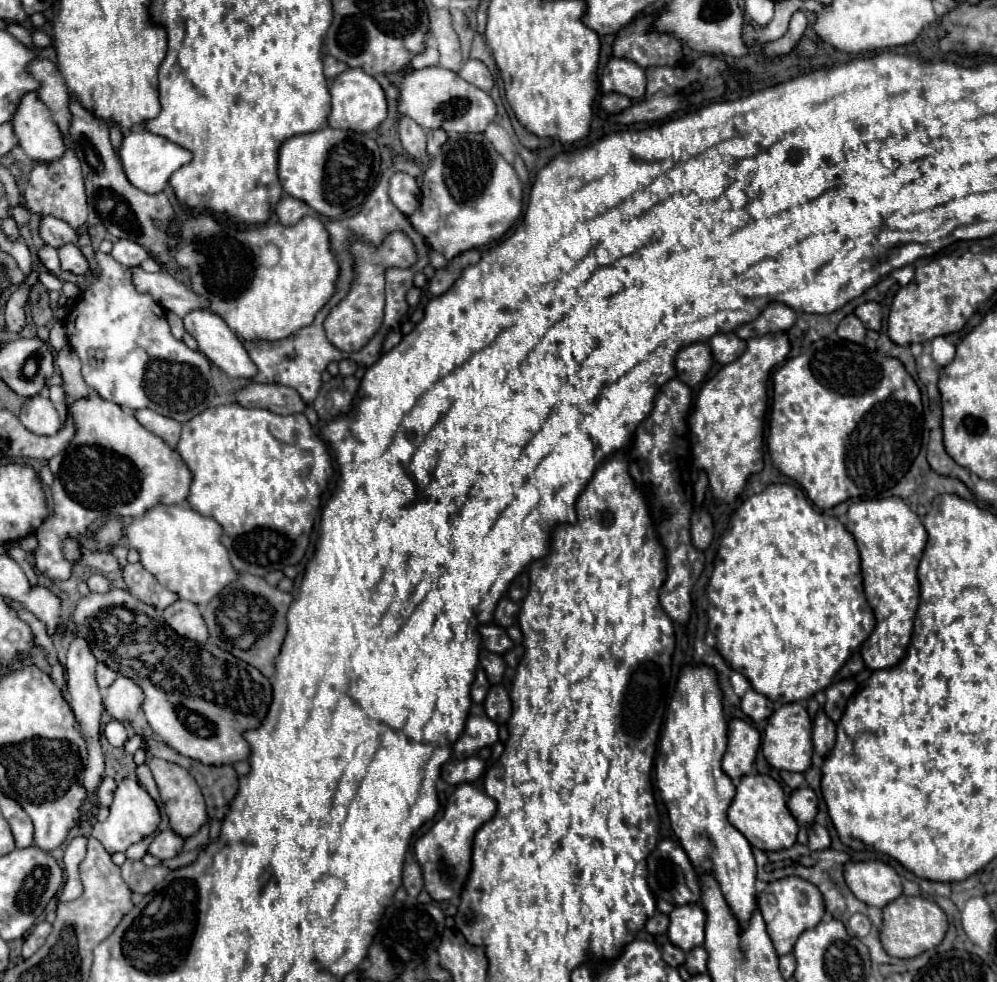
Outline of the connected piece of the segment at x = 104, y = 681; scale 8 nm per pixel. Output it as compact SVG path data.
M103 661L97 665L97 683L99 683L99 687L109 687L115 681L115 677L117 677L117 673L111 667L107 667Z

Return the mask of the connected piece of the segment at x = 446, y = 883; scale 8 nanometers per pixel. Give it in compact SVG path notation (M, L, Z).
M461 783L449 797L443 817L431 827L429 833L415 841L415 855L423 869L425 889L435 901L453 899L461 893L471 869L471 845L475 831L479 831L479 827L483 827L483 823L495 815L495 807L495 799L491 799L481 787Z

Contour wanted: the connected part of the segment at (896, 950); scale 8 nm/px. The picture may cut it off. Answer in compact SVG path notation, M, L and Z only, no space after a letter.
M901 895L883 907L883 925L881 925L881 945L893 957L915 957L927 949L933 949L941 943L947 931L947 917L943 909L925 897Z

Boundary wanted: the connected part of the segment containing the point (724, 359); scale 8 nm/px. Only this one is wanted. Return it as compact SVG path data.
M719 333L709 341L709 345L713 359L721 365L735 361L745 351L745 341L739 339L735 333Z

